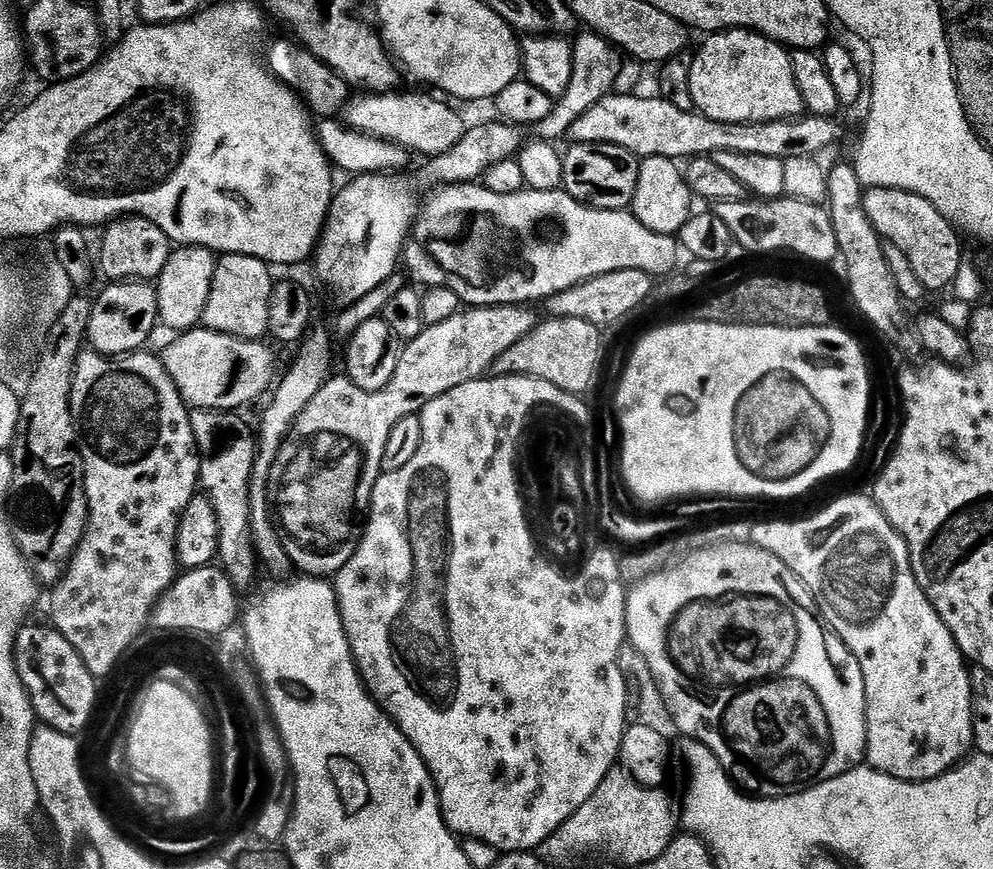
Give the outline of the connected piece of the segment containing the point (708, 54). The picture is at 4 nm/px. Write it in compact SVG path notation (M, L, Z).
M729 28L714 32L705 40L708 41L700 49L695 49L689 82L695 111L700 115L707 116L709 120L731 124L765 124L771 120L795 120L805 115L802 94L795 82L794 70L791 69L790 52L783 44L746 28Z

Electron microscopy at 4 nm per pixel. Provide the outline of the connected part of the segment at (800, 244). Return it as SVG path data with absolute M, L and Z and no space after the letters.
M741 198L721 200L714 211L722 222L726 222L733 241L748 252L793 252L796 256L828 264L837 259L840 251L828 209L818 204L787 198L767 202Z

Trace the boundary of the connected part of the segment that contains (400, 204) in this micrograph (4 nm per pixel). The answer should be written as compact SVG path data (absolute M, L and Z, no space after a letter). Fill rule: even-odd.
M396 174L357 175L349 179L344 189L337 191L332 198L332 207L328 210L328 221L320 234L320 243L316 245L316 276L328 287L328 292L340 303L340 306L357 304L370 290L382 286L397 271L396 263L405 251L418 216L416 192L408 180L399 180Z

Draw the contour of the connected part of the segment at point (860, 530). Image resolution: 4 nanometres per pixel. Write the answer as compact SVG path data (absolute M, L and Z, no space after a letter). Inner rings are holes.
M871 495L844 496L841 500L834 501L829 508L824 508L821 512L806 517L805 520L796 520L793 524L787 524L784 520L772 520L769 524L756 522L754 523L752 543L770 554L782 558L782 562L786 562L786 566L790 566L792 573L804 583L806 590L812 595L821 621L842 638L844 645L854 654L858 666L862 666L864 697L866 698L866 722L868 723L867 767L899 780L933 780L956 767L973 751L974 680L973 677L968 677L969 665L960 653L959 646L954 642L950 630L942 622L942 618L934 610L934 606L926 598L924 591L918 586L918 582L914 578L912 563L908 557L907 542L890 526L890 522L884 517L882 510L876 505L875 499Z

